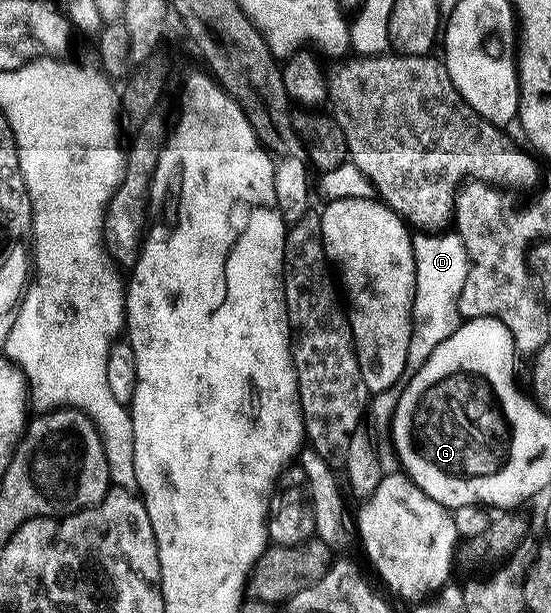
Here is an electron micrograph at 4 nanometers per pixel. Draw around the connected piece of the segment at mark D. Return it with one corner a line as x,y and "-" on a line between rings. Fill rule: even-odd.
455,233
414,234
413,252
415,253
413,336
407,353
406,376
419,373
427,357
431,357
431,353
435,353
435,349
439,349
439,345
443,345
443,341
447,341
447,337
451,337
451,333
457,331
462,322
457,306
463,293
463,281
467,281
470,264
467,249

